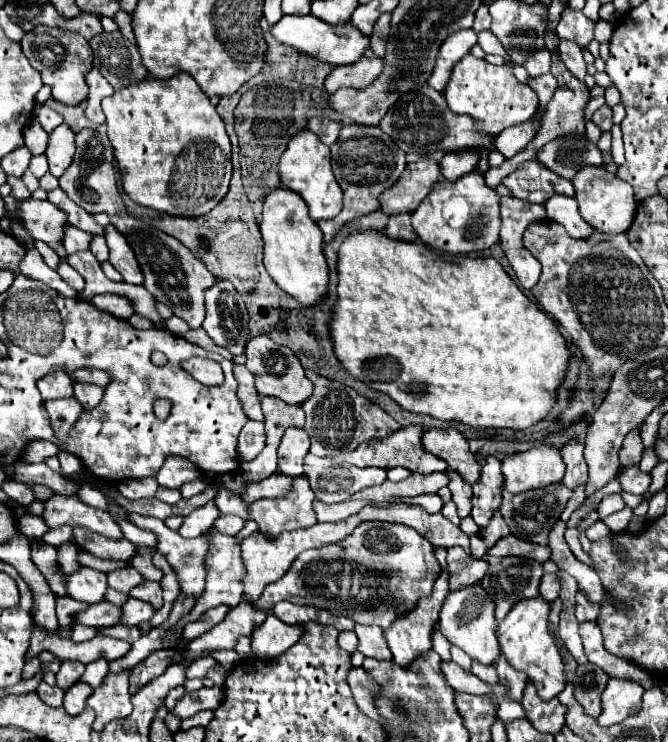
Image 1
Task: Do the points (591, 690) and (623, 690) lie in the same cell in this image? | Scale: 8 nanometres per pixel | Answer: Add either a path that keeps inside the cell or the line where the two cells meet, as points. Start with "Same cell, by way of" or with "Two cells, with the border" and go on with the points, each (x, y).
Two cells, with the border (594, 718), (597, 718), (597, 715), (601, 713), (601, 695), (603, 694), (603, 691), (605, 690), (605, 687), (607, 686), (608, 680), (610, 678)

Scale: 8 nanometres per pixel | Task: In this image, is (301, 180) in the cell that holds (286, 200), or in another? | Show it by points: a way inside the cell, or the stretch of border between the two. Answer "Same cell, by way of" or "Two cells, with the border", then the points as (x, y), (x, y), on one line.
Two cells, with the border (280, 186), (296, 191), (307, 204), (311, 219), (319, 223)

